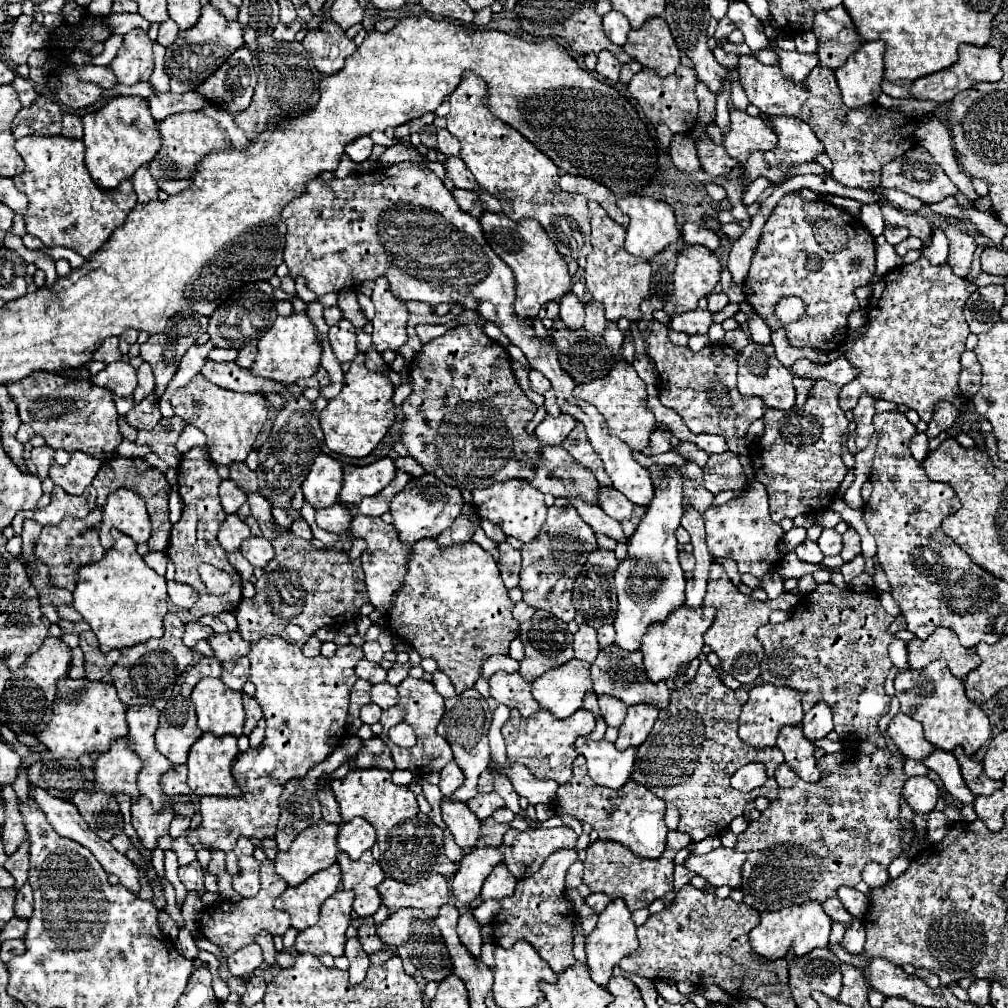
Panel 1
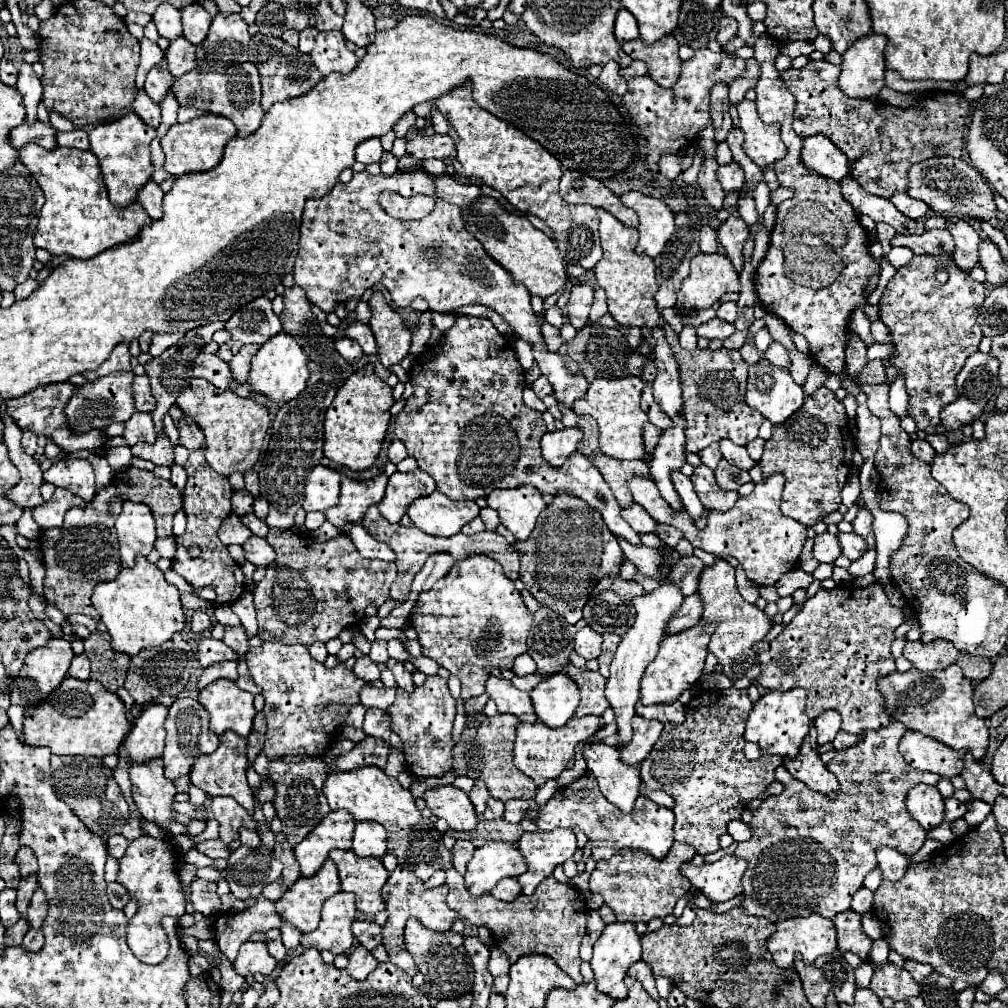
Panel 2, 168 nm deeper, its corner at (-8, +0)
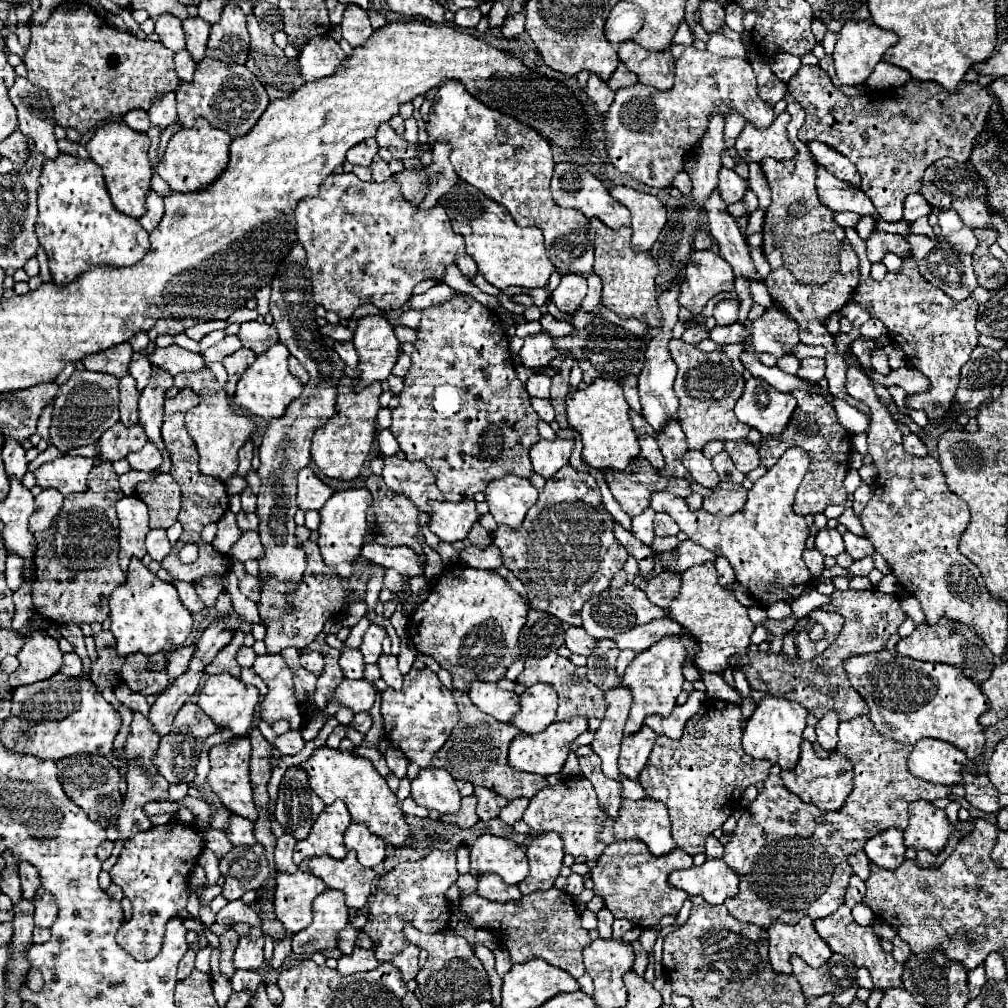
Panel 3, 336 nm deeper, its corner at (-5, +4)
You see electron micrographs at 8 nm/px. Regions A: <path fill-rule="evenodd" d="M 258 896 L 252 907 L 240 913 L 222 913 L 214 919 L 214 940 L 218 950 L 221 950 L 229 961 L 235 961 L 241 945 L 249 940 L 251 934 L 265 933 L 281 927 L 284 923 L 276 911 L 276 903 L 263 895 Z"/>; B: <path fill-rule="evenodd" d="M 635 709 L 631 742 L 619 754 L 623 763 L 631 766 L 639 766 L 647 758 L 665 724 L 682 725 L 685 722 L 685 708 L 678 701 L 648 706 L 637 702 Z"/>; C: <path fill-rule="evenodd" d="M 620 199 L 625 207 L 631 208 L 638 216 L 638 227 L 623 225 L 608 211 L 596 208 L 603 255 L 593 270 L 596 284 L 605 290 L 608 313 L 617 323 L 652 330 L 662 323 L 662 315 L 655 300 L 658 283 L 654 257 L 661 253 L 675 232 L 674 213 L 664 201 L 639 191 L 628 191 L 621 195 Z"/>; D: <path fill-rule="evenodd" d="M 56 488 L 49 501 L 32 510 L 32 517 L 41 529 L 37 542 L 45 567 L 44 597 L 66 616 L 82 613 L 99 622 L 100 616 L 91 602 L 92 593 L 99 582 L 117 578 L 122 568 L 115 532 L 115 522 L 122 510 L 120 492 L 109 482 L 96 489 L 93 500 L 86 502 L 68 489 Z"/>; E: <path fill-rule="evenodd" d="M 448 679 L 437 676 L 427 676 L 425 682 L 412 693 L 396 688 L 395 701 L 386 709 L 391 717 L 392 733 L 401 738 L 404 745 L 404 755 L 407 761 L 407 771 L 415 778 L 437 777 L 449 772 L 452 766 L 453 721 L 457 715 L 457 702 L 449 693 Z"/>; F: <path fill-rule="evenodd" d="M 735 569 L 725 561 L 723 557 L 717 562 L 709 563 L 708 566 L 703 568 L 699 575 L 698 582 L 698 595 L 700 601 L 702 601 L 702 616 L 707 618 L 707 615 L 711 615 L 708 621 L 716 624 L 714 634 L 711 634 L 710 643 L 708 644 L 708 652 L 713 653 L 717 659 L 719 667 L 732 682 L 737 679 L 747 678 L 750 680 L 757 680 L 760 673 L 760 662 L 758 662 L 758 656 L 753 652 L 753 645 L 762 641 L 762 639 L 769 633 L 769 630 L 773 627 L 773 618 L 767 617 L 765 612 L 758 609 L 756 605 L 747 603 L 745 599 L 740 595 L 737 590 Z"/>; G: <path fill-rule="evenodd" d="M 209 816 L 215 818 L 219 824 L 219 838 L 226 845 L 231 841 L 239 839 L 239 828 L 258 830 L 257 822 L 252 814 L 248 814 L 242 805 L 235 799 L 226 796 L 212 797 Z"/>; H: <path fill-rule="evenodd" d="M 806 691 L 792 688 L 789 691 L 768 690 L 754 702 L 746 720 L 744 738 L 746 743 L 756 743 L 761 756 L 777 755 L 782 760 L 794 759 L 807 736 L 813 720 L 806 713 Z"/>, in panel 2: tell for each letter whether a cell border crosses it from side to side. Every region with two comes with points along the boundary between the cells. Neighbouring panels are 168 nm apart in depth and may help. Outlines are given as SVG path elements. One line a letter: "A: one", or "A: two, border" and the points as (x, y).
A: one
B: two, border (636, 714), (644, 718), (656, 719), (664, 725)
C: two, border (637, 228), (635, 251), (641, 255), (648, 255), (653, 258)
D: two, border (86, 503), (82, 506), (72, 506), (64, 514), (61, 525), (41, 530)
E: one
F: one
G: one
H: one

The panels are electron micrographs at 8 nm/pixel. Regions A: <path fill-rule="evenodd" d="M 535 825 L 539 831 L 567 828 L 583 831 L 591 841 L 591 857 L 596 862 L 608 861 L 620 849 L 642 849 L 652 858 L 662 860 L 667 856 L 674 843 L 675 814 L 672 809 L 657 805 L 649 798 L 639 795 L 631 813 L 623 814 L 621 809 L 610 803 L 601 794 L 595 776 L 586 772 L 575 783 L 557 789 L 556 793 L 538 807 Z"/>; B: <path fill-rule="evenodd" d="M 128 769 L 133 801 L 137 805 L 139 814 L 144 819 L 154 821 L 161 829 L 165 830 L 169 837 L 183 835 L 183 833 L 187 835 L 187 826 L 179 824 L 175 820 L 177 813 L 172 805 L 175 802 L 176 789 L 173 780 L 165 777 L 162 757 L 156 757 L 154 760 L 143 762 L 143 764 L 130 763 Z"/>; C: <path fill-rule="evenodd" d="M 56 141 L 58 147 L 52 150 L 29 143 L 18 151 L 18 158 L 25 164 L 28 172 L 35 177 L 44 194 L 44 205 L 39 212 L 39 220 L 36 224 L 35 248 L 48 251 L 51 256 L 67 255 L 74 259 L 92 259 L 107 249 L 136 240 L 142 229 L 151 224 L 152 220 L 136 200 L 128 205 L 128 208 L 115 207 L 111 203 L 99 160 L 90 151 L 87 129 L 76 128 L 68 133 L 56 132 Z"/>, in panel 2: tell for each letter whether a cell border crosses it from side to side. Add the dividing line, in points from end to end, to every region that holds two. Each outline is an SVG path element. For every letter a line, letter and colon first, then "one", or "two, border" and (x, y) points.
A: one
B: one
C: two, border (58, 147), (67, 146), (89, 150)

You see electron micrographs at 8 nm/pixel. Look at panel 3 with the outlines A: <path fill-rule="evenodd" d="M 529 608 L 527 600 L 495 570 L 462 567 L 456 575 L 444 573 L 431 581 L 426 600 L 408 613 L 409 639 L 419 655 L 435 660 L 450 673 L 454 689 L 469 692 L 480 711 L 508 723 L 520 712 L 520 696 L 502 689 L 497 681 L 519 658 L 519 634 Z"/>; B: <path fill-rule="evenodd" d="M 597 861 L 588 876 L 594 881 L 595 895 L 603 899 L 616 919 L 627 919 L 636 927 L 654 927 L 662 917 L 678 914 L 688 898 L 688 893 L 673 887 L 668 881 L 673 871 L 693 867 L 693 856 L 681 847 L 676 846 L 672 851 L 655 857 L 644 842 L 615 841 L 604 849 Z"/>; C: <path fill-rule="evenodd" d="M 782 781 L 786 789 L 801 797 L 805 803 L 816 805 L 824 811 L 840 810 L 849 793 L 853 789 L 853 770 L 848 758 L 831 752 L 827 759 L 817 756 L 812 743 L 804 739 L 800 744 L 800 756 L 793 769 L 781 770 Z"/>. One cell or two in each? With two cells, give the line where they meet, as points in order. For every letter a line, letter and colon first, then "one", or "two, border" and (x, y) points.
A: two, border (496, 682), (477, 679), (470, 686), (469, 691)
B: one
C: one

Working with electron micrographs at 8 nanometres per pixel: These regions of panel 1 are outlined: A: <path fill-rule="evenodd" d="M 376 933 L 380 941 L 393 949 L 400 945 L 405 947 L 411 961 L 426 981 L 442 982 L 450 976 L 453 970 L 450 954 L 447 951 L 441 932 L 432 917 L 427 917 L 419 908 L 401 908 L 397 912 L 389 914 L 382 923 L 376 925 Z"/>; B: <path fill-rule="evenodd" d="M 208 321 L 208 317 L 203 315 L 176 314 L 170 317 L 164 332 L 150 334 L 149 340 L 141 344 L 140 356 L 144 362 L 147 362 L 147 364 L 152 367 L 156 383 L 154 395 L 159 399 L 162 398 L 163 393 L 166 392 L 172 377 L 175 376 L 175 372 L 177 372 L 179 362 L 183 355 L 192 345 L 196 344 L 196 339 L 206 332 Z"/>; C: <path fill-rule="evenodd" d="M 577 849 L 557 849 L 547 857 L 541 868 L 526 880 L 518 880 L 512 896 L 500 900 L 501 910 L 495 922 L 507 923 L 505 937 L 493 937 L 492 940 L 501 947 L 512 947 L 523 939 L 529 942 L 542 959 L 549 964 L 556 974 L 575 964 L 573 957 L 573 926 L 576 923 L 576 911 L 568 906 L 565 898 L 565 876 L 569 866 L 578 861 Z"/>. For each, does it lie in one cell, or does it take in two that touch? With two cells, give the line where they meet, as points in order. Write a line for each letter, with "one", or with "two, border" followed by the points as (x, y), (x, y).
A: one
B: one
C: one

